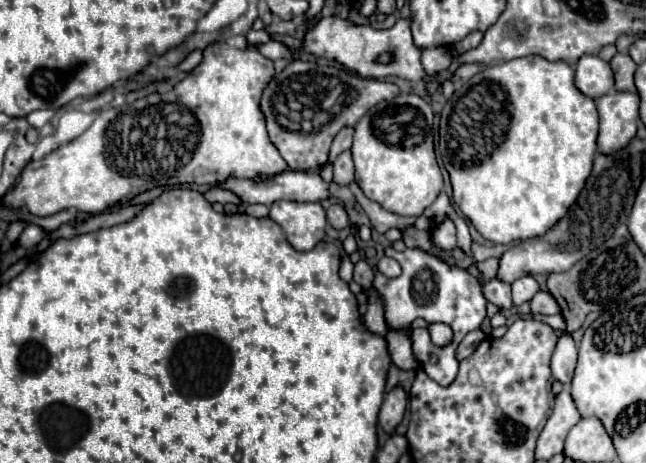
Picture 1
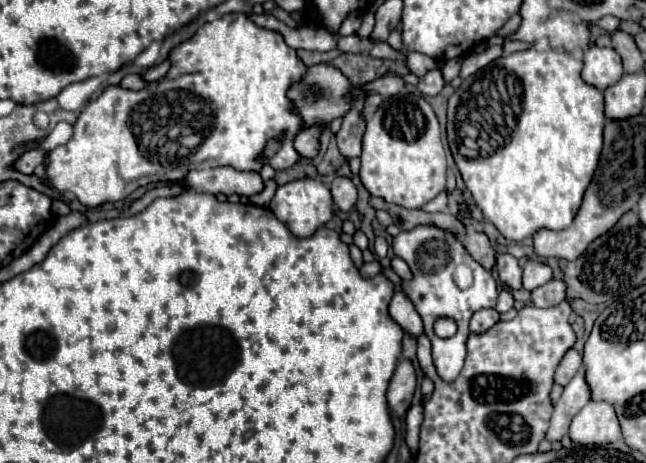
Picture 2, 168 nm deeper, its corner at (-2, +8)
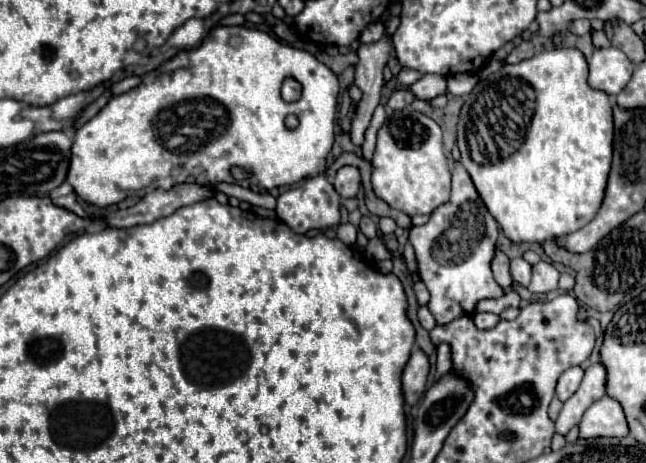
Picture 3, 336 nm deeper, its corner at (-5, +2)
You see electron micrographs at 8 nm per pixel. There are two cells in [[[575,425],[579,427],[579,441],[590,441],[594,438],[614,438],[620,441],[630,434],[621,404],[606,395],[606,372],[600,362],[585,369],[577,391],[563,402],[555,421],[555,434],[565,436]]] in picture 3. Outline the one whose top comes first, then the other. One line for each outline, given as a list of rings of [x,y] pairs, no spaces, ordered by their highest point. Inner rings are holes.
[[[594,363],[584,371],[583,380],[577,391],[563,402],[555,421],[555,434],[565,436],[572,427],[581,422],[589,406],[606,394],[606,372],[603,364]]]
[[[606,394],[588,407],[578,427],[579,441],[594,438],[614,438],[620,441],[630,434],[621,404]]]

